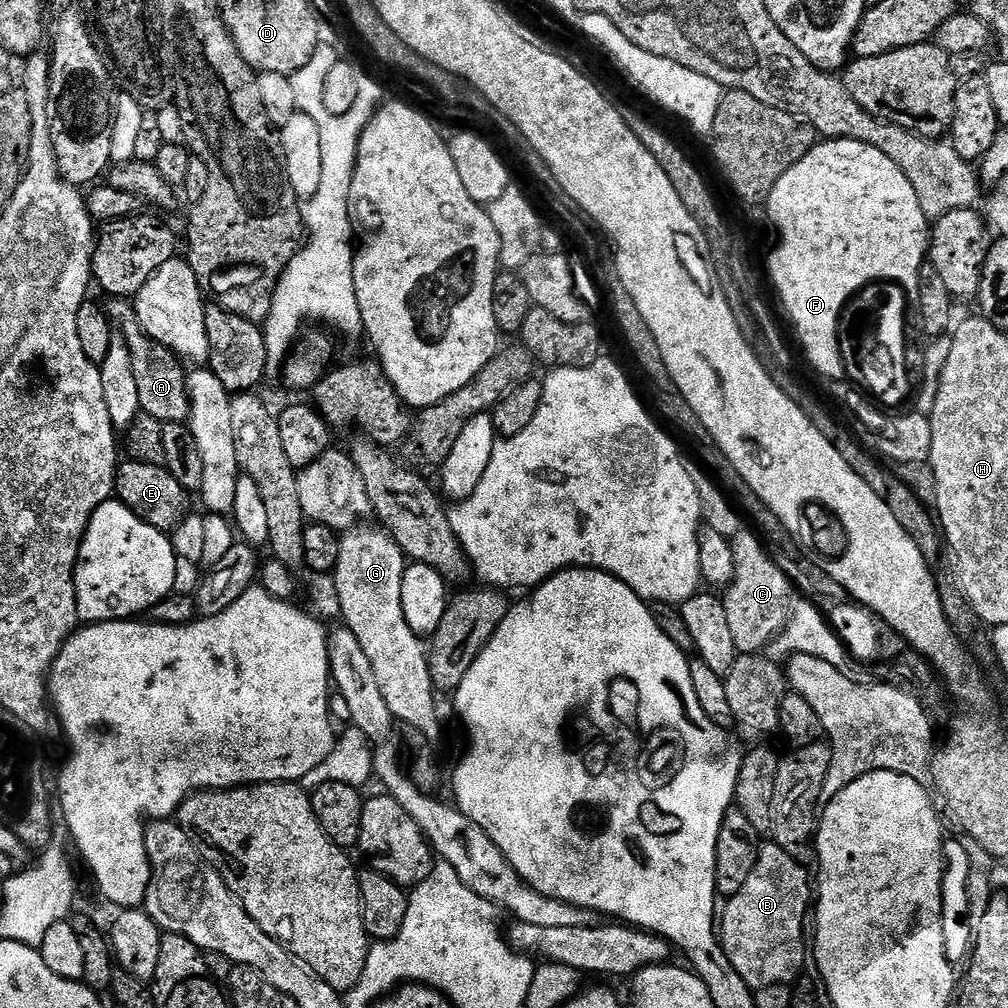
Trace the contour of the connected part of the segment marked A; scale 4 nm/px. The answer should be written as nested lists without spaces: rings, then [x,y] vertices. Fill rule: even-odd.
[[[112,298],[107,302],[109,303],[106,304],[108,318],[118,329],[130,352],[141,413],[163,424],[185,423],[189,416],[189,394],[187,373],[185,369],[182,370],[183,365],[179,357],[146,335],[138,322],[135,305],[131,301]]]

